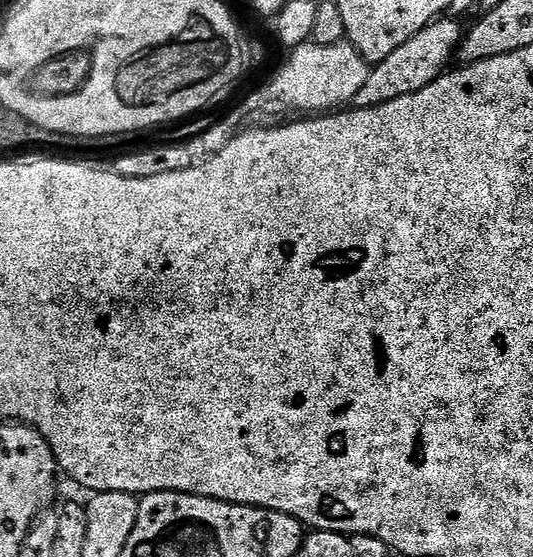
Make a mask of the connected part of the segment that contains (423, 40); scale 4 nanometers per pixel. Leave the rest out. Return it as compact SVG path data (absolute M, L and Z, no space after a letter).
M443 16L425 26L408 44L400 44L388 60L377 63L371 69L368 80L364 80L364 88L356 92L353 105L359 110L370 110L373 106L384 104L388 100L396 100L400 96L408 96L412 92L420 92L428 84L432 84L451 65L458 45L462 42L464 26L453 17Z

